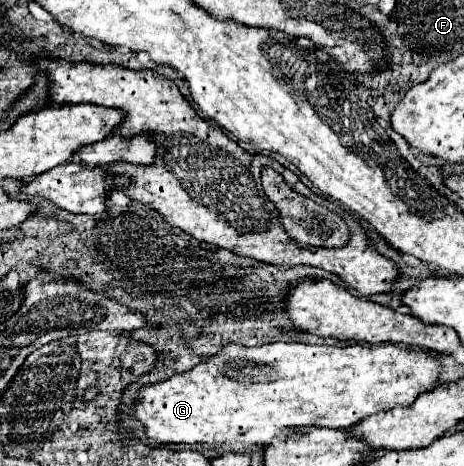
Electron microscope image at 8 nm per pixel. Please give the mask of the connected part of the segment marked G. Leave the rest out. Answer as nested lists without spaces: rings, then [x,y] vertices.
[[[228,342],[220,352],[208,356],[192,370],[176,374],[158,384],[142,386],[132,402],[130,418],[142,422],[148,440],[158,444],[204,444],[210,448],[240,444],[240,446],[264,446],[276,434],[286,428],[350,428],[362,418],[390,410],[396,406],[410,406],[420,392],[434,388],[438,380],[438,364],[420,348],[402,348],[395,344],[354,344],[346,348],[338,346],[314,346],[298,342],[274,342],[264,346],[242,346]]]

